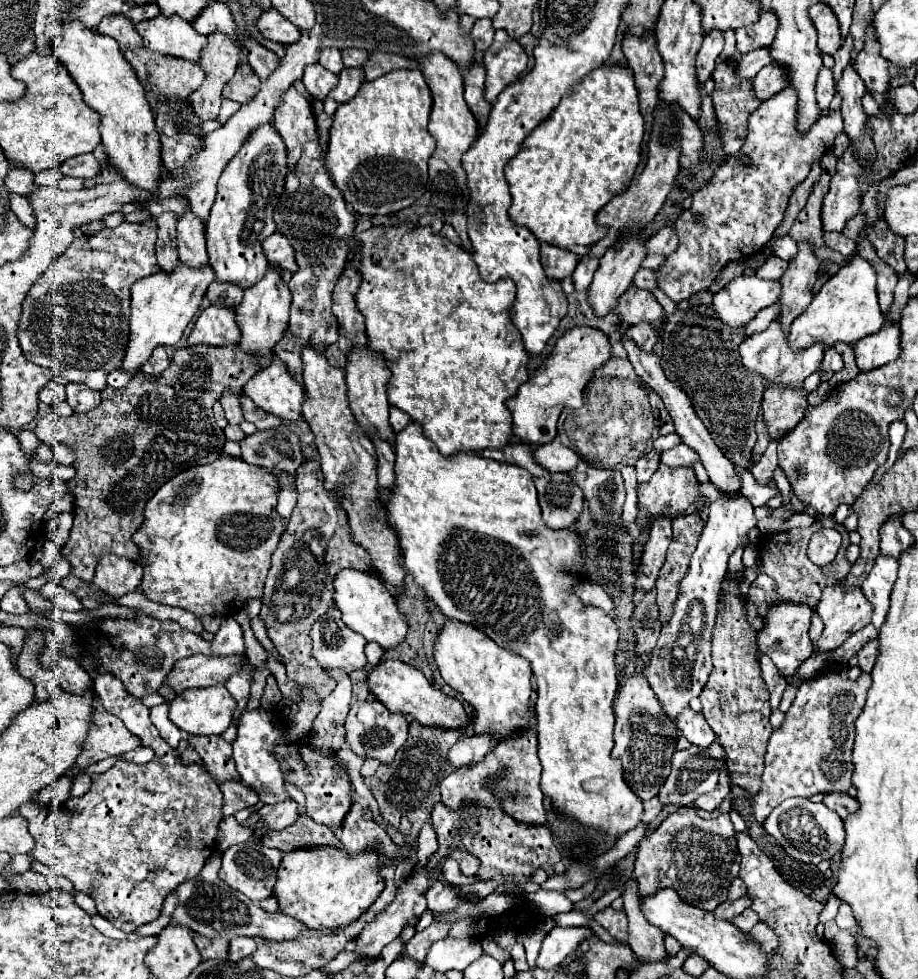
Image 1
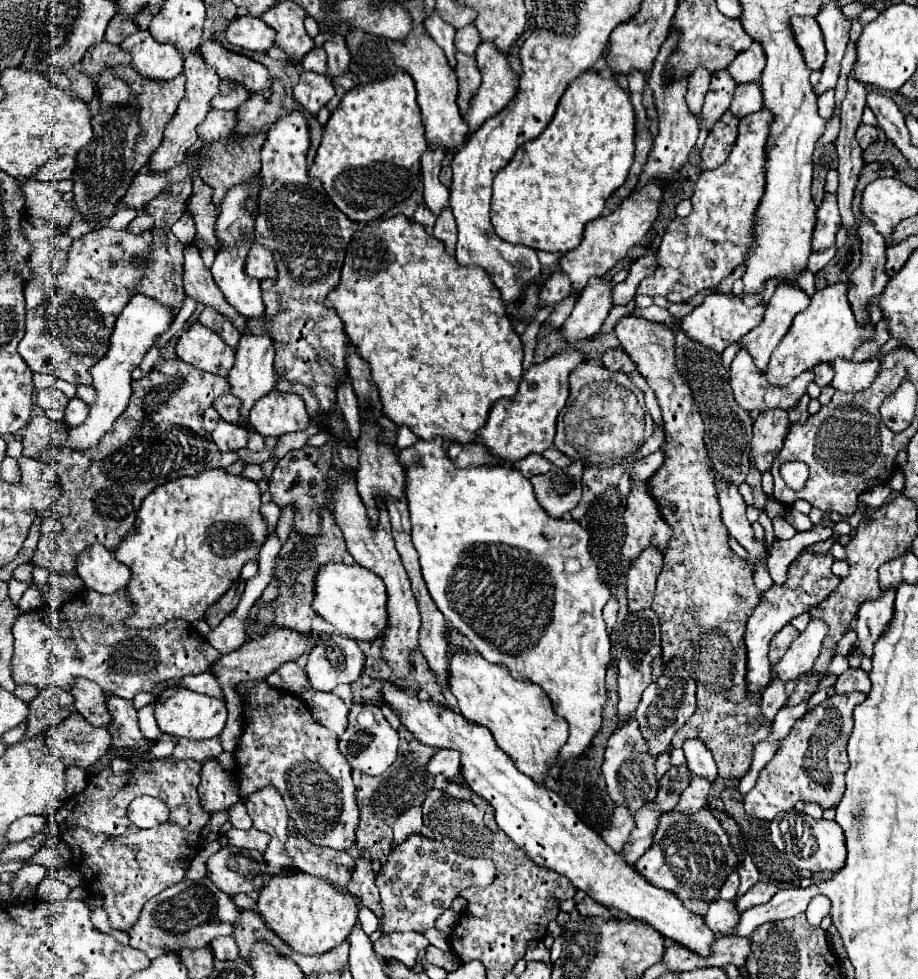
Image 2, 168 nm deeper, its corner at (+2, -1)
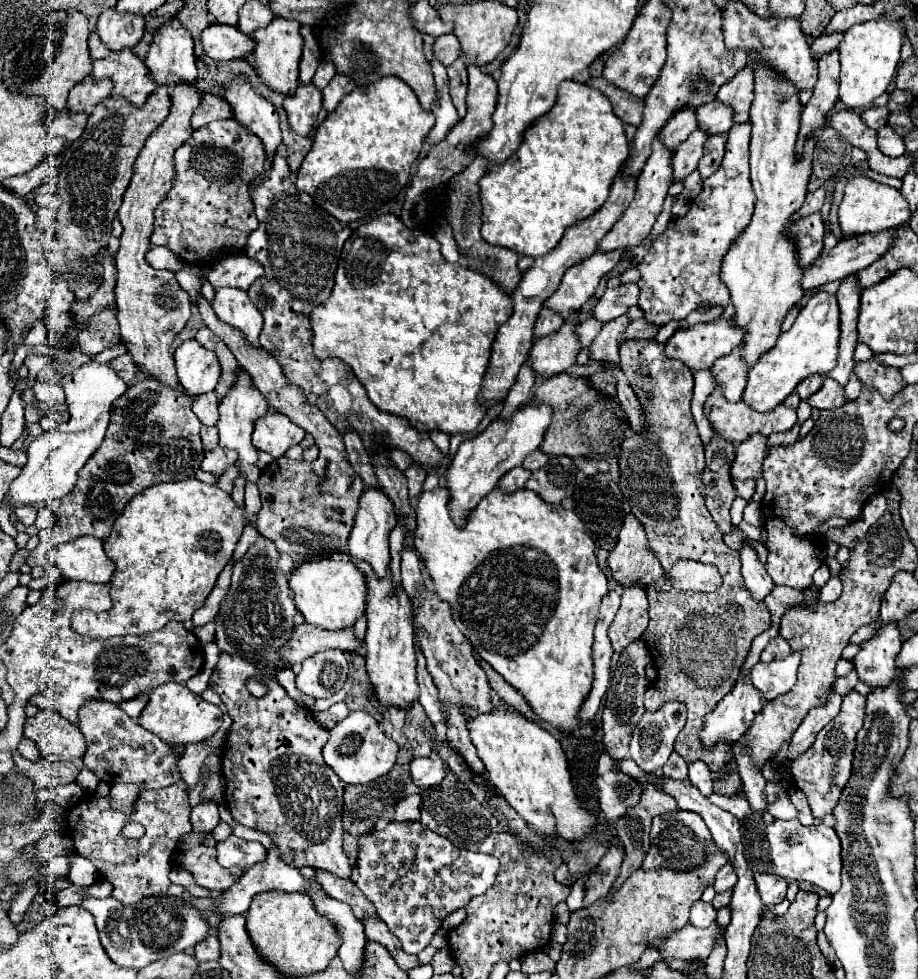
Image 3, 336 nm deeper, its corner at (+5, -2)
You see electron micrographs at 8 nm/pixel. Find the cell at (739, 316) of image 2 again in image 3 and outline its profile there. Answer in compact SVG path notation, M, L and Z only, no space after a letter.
M723 315L713 319L713 321L705 321L705 323L697 323L689 329L677 329L675 335L665 343L665 355L673 357L673 359L681 359L691 371L697 369L711 369L715 359L727 355L733 347L737 347L743 341L743 335L747 331L743 331L743 327L735 327L733 319L725 319Z

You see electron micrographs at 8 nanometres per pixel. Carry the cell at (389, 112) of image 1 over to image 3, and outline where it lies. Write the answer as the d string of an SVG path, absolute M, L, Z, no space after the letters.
M383 77L371 85L355 87L351 95L345 95L339 107L327 115L327 119L317 127L313 135L313 147L307 153L295 185L299 191L307 191L319 207L323 207L333 217L343 223L359 221L373 211L381 209L385 203L393 201L409 183L411 165L421 153L425 135L435 123L435 115L423 111L415 93L401 79Z

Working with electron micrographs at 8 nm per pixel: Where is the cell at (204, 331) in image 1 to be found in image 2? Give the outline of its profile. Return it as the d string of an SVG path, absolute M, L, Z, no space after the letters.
M198 322L178 338L176 356L186 364L216 376L228 376L234 364L234 350L230 350L230 346L212 330L198 326Z

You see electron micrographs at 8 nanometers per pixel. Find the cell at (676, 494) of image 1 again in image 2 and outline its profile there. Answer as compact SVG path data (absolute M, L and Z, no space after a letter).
M644 482L634 484L624 512L626 540L622 554L628 560L636 560L650 546L664 552L670 540L670 526L658 518L658 504L650 500L650 494L644 486Z

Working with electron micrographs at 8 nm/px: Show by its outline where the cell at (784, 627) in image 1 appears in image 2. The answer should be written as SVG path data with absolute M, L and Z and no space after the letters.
M786 624L776 636L774 636L774 640L770 642L770 662L774 664L774 662L778 662L778 658L782 658L782 654L790 648L790 644L798 638L798 630L794 628L794 626L790 626L790 624Z

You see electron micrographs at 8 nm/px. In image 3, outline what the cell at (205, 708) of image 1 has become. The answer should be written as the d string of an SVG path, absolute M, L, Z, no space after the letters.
M169 682L151 691L149 701L139 717L139 725L171 745L187 745L209 739L221 727L221 717L223 713L217 705L207 703L201 695L195 695L181 683Z

